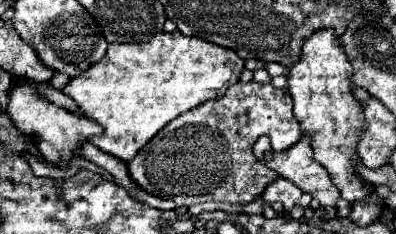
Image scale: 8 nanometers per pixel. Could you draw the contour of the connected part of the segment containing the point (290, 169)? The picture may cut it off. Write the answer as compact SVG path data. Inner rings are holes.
M262 136L262 138L258 138L256 144L254 144L254 156L256 156L256 160L264 162L270 170L274 170L280 178L286 178L286 180L290 180L292 184L296 184L302 192L312 194L312 198L320 202L320 206L324 208L324 212L326 212L328 218L334 218L334 216L336 216L336 208L334 208L334 206L336 206L336 200L340 198L340 192L338 192L336 186L332 184L332 180L330 180L330 176L326 174L326 170L314 160L314 156L312 156L312 146L310 146L310 138L308 138L308 136L302 136L300 142L298 142L296 146L292 146L292 148L288 148L286 152L274 152L272 146L270 146L268 136Z

